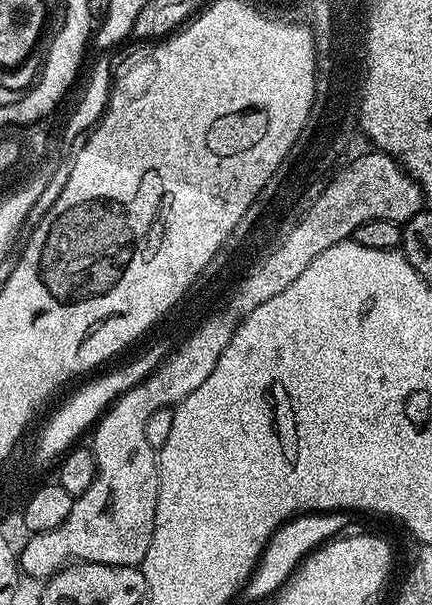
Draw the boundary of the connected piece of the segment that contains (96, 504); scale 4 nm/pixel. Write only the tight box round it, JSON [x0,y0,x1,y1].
[17,429,159,579]

